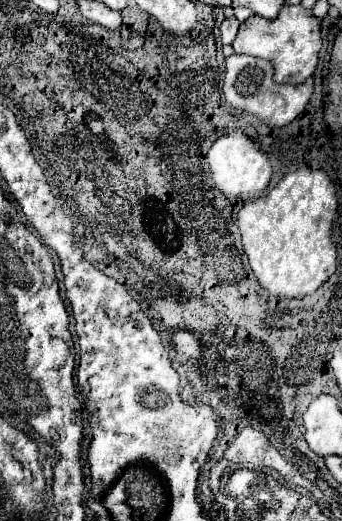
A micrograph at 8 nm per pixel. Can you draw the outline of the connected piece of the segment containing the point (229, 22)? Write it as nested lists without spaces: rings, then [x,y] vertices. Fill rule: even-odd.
[[[232,16],[232,18],[226,18],[220,26],[220,36],[222,36],[222,44],[232,44],[234,38],[236,38],[236,32],[238,32],[238,26],[240,22]]]

